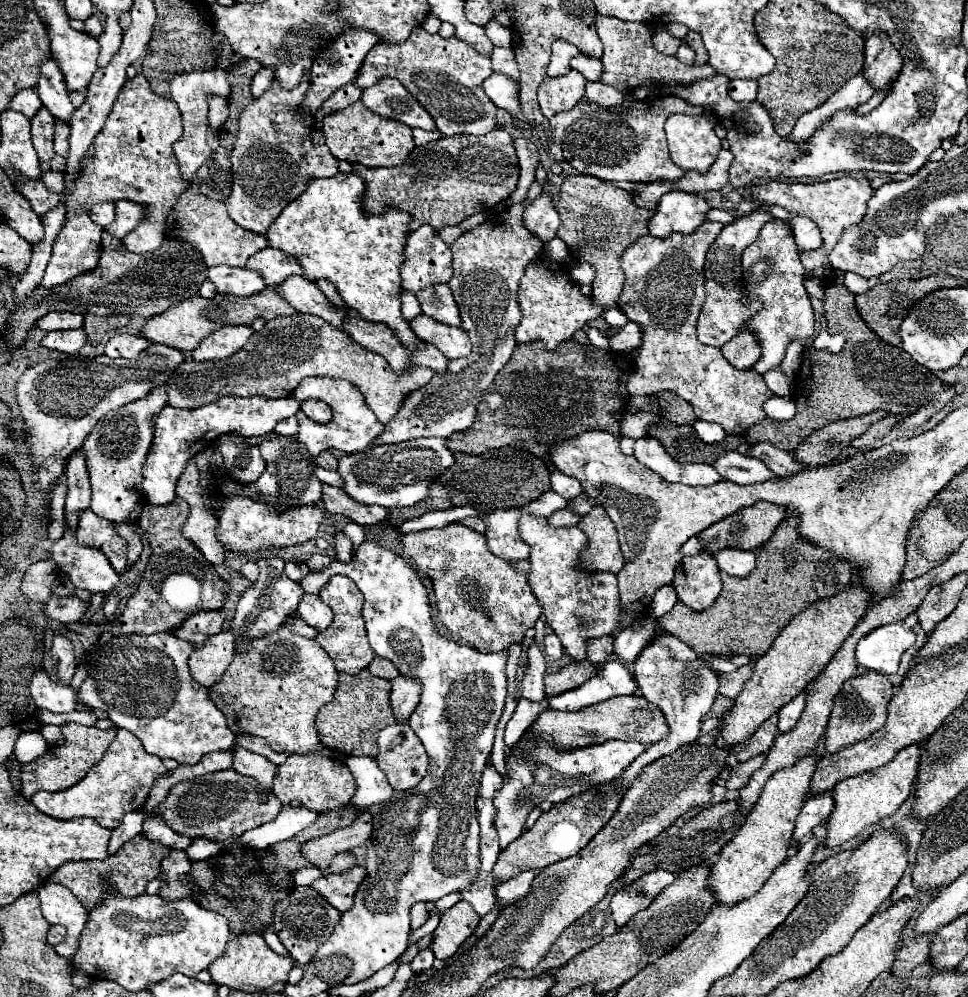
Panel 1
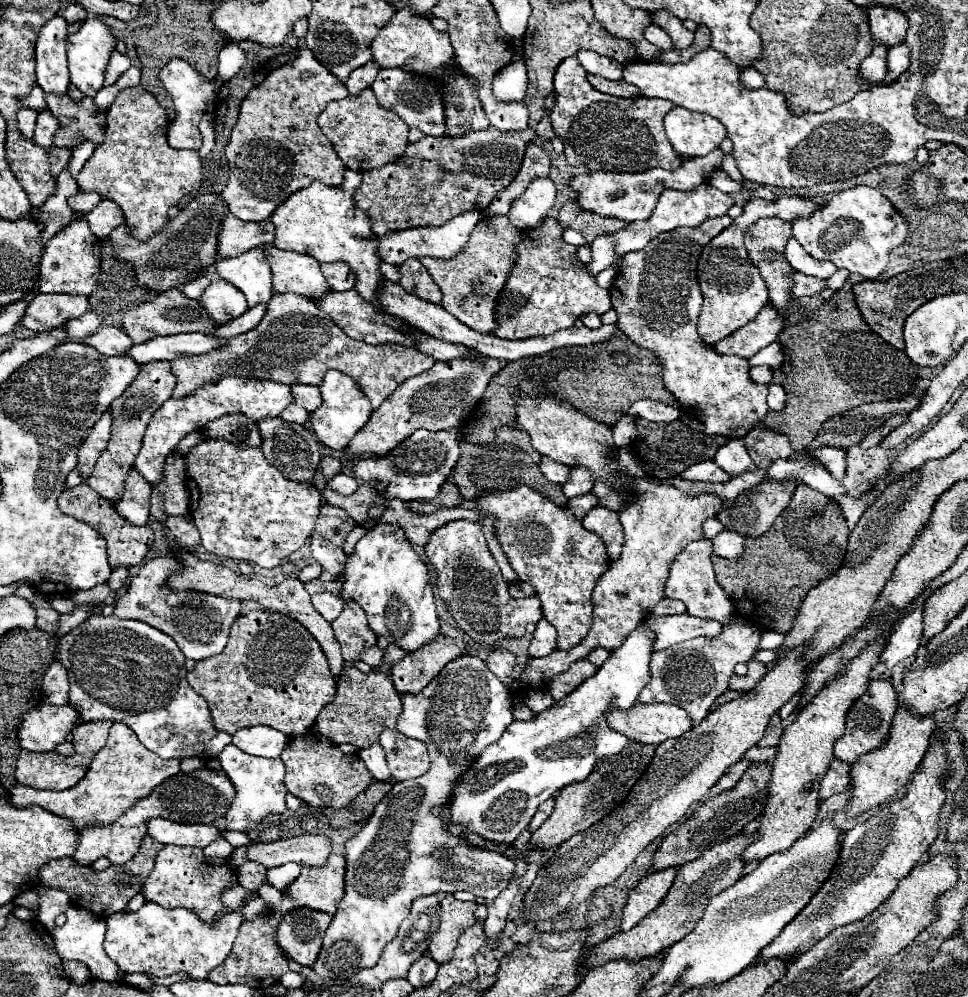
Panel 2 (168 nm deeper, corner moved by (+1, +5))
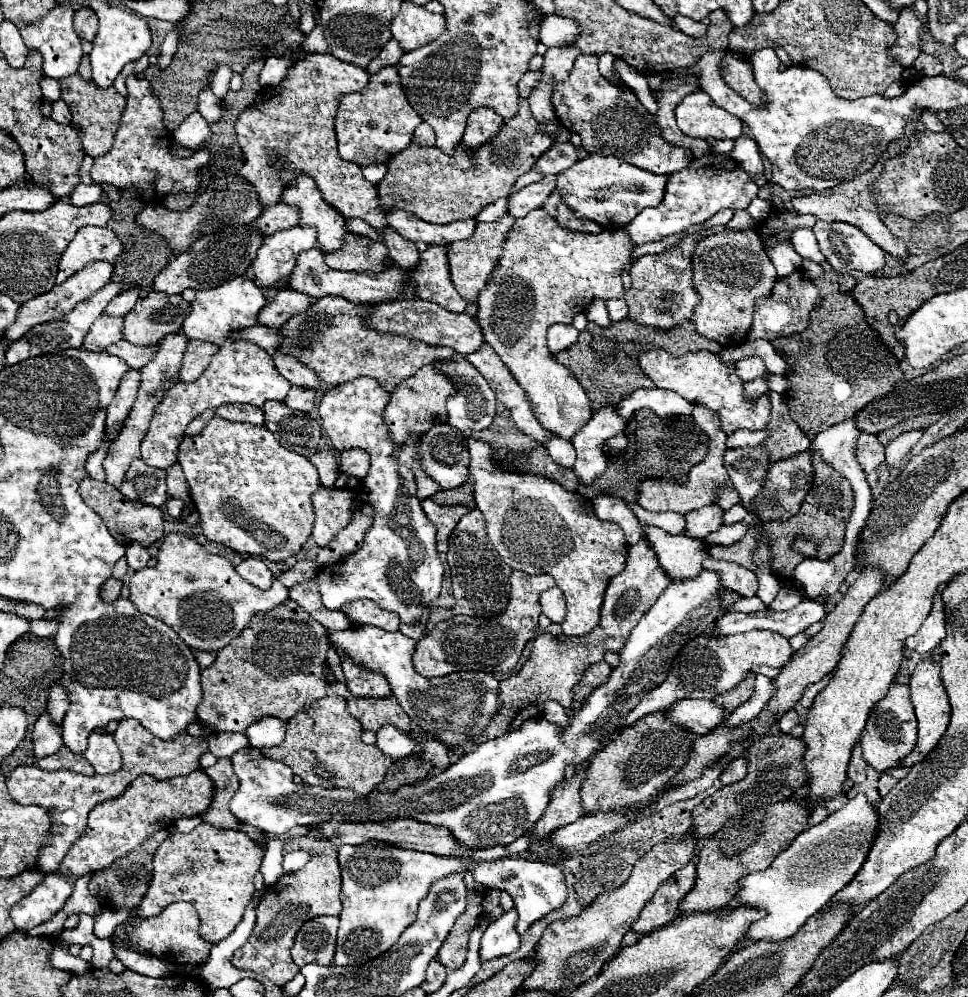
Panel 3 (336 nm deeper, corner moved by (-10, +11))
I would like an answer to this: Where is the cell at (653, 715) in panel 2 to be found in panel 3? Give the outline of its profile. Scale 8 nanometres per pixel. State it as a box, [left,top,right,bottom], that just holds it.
[665,700,723,736]

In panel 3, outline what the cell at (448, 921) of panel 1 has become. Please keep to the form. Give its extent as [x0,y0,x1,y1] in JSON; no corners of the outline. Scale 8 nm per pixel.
[439,874,485,970]

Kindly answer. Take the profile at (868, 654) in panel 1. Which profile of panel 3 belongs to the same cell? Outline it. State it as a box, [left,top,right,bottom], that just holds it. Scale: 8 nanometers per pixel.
[905,594,945,652]

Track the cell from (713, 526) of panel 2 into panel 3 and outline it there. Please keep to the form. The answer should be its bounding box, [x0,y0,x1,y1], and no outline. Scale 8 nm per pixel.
[723,504,749,524]

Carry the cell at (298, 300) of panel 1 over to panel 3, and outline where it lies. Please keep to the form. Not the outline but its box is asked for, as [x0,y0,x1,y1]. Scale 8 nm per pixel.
[363,300,483,354]

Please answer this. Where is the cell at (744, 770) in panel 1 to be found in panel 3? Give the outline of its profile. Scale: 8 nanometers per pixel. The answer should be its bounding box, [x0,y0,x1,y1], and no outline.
[721,756,747,784]

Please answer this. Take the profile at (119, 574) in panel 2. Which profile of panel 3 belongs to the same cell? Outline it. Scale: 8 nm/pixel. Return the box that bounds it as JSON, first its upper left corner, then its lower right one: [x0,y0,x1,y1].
[125,542,151,570]

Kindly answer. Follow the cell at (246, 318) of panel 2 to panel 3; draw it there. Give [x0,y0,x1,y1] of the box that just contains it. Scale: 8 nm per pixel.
[257,288,313,328]

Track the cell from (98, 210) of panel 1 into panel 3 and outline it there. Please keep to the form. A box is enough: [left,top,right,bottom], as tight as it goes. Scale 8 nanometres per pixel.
[69,184,101,206]

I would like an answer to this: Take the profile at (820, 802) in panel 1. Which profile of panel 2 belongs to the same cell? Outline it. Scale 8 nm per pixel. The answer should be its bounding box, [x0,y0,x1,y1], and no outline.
[820,760,850,800]

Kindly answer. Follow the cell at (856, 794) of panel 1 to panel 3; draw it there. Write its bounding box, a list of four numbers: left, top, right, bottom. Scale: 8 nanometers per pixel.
[897,660,951,766]

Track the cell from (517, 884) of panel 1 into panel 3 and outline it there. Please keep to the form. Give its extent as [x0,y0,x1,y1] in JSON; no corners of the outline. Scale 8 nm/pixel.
[479,908,521,962]

